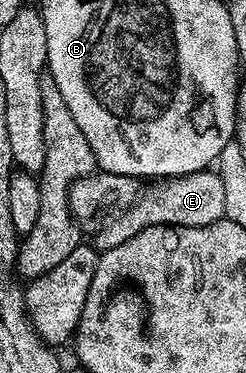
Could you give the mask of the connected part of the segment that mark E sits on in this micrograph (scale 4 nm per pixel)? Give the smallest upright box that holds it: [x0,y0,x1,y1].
[94,169,226,252]

